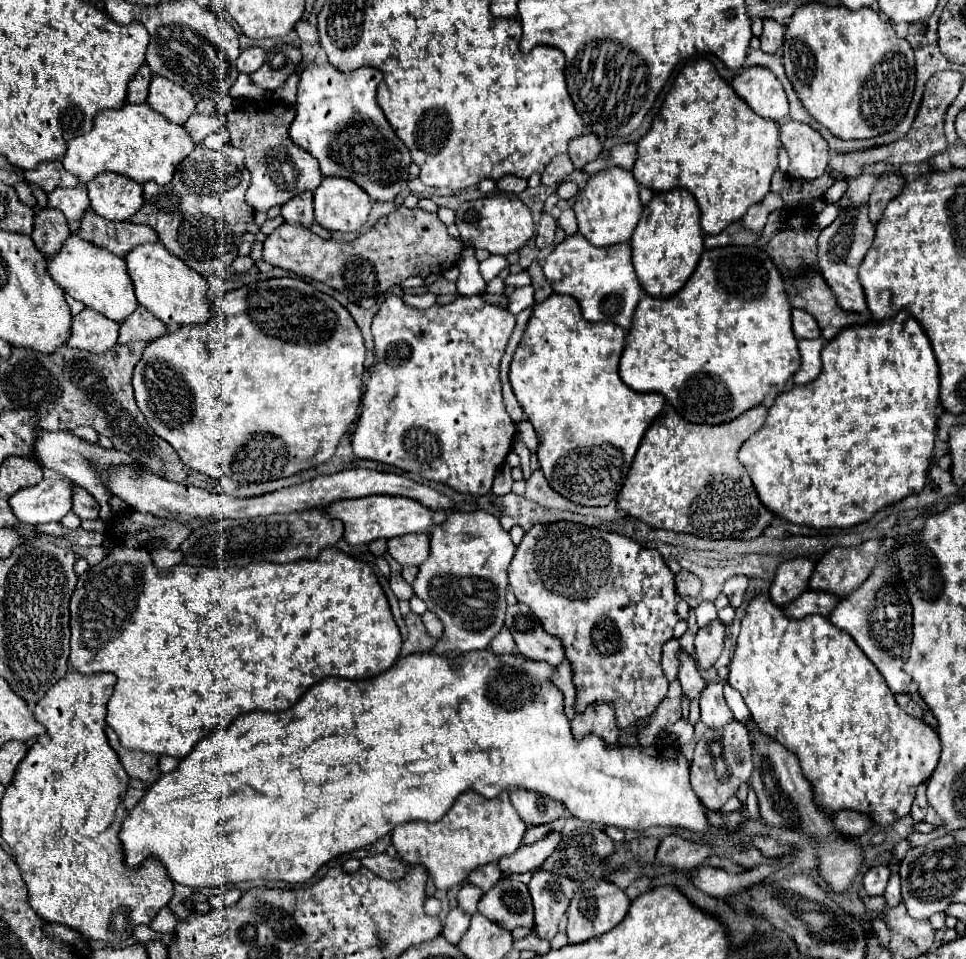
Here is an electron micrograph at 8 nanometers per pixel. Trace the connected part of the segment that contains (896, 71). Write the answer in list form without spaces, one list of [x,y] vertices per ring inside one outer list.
[[[805,5],[805,7],[799,7],[793,17],[791,17],[791,23],[785,27],[785,43],[783,43],[783,63],[785,63],[785,71],[787,71],[787,77],[789,81],[793,83],[793,89],[797,91],[803,107],[823,125],[827,127],[835,137],[839,139],[871,139],[871,137],[877,137],[881,133],[887,133],[891,129],[895,129],[901,119],[905,117],[907,109],[909,109],[909,103],[913,99],[913,89],[915,89],[915,59],[913,59],[913,49],[911,45],[897,37],[893,25],[889,21],[883,21],[879,17],[877,11],[865,7],[865,9],[859,9],[859,11],[849,11],[845,7],[823,7],[823,5]]]

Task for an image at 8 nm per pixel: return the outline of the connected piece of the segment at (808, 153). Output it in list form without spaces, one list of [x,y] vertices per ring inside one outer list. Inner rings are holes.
[[[787,121],[779,129],[781,143],[789,153],[787,175],[805,181],[821,177],[829,163],[827,141],[813,127],[799,121]]]

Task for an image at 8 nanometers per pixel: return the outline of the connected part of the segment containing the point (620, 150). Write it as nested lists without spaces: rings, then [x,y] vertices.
[[[633,143],[615,145],[611,151],[603,151],[593,163],[585,165],[581,171],[585,171],[587,175],[595,175],[595,173],[609,169],[609,167],[621,167],[621,169],[631,171],[635,159],[637,159],[637,147]]]

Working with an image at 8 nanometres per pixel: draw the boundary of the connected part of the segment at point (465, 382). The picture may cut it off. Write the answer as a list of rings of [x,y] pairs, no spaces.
[[[457,295],[457,299],[453,303],[447,305],[433,305],[429,309],[415,309],[403,303],[401,297],[385,297],[381,303],[379,313],[373,319],[373,337],[375,337],[375,363],[371,367],[369,373],[369,381],[367,381],[367,393],[363,397],[363,407],[361,407],[361,415],[357,421],[357,429],[353,433],[353,451],[357,457],[361,459],[373,459],[379,463],[387,463],[387,465],[395,465],[407,473],[417,473],[425,479],[433,479],[439,483],[445,483],[449,487],[453,487],[459,493],[473,493],[473,495],[483,495],[491,491],[493,479],[497,475],[497,471],[501,469],[501,465],[505,463],[507,453],[511,451],[513,445],[513,437],[515,437],[515,423],[511,421],[509,413],[505,411],[503,405],[503,397],[501,397],[501,381],[499,381],[499,361],[505,353],[507,341],[511,337],[511,331],[515,327],[515,317],[507,311],[501,309],[499,305],[487,303],[481,295],[473,295],[473,297],[465,297],[465,295]]]

